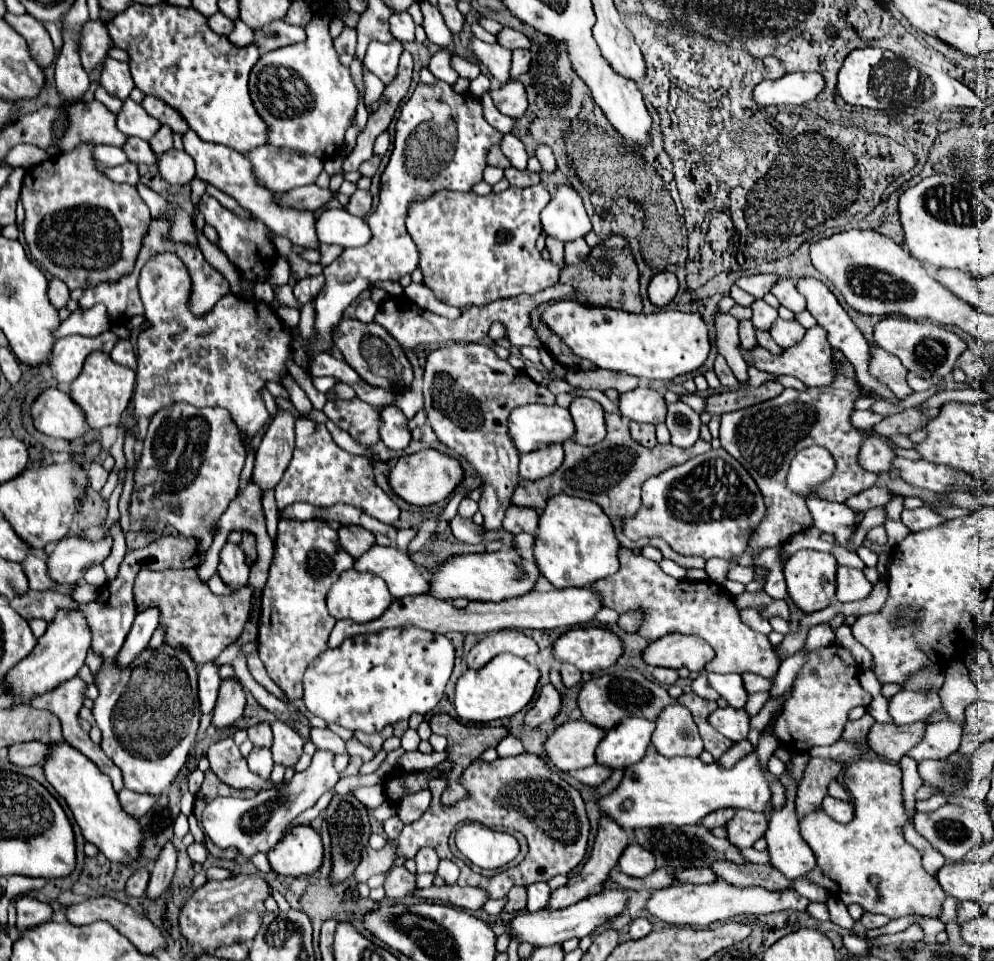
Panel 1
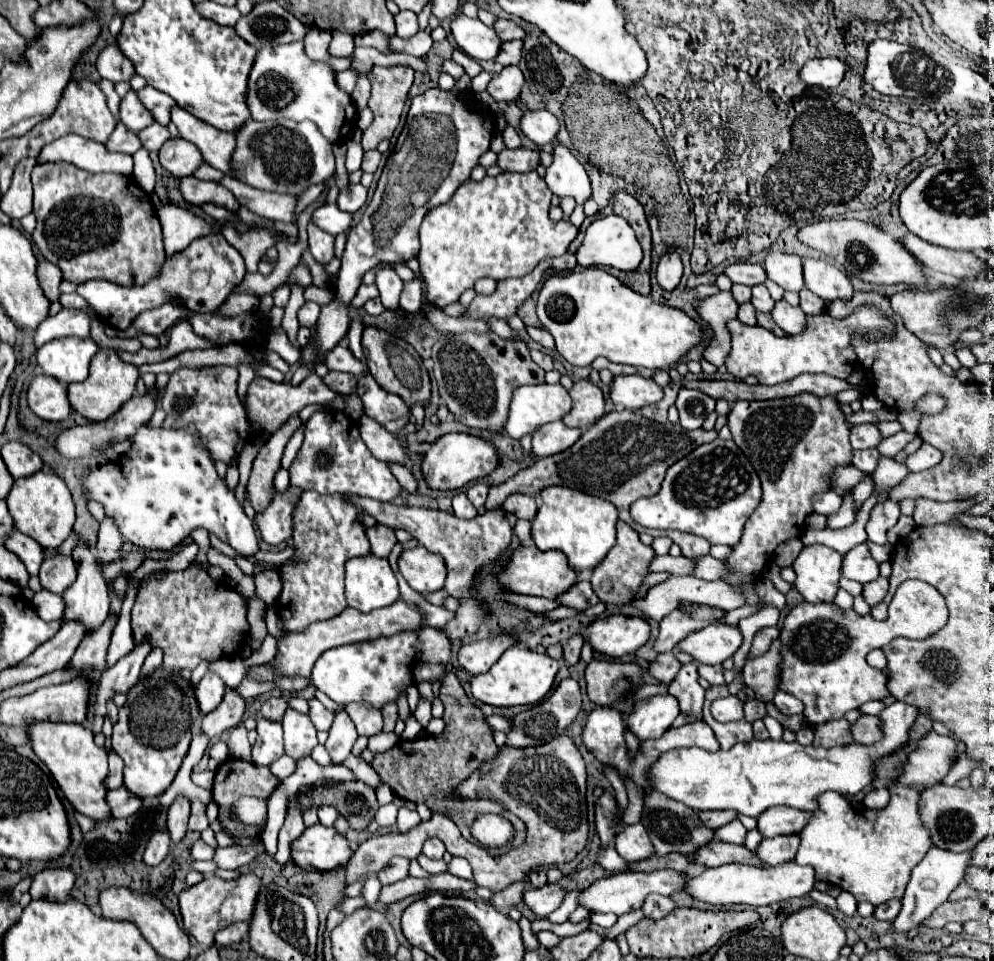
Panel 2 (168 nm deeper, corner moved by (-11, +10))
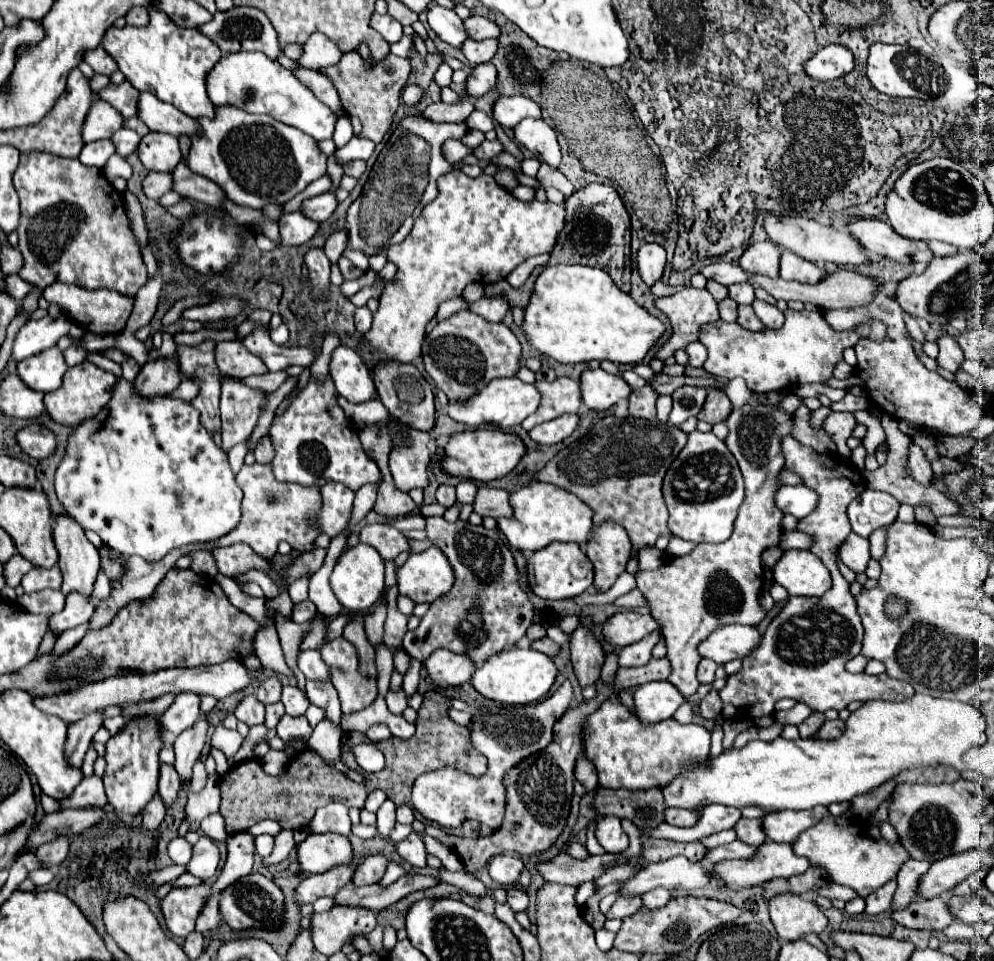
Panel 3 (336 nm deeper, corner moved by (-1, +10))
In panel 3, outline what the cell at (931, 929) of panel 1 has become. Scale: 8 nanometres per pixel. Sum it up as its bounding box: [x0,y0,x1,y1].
[943,920,975,940]

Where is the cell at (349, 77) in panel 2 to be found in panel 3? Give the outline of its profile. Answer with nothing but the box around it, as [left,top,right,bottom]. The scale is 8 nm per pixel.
[293,68,345,116]

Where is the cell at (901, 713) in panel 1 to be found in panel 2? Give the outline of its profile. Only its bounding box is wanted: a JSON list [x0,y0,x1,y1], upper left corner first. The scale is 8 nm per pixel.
[647,702,917,818]

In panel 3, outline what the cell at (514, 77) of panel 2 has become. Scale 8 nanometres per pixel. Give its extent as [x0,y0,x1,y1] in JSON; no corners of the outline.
[465,62,497,98]

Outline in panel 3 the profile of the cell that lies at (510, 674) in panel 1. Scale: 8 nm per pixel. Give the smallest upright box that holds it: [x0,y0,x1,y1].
[471,648,557,704]

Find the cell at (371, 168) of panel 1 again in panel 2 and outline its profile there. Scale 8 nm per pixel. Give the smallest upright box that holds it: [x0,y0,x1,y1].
[361,150,381,172]

